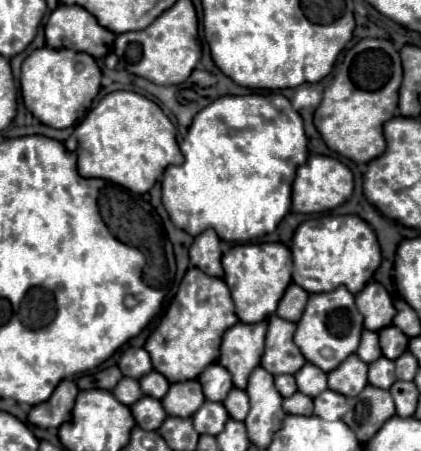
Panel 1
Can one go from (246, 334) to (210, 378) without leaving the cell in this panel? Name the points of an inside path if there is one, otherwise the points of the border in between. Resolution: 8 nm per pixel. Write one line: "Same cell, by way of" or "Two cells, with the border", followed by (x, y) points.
Two cells, with the border (218, 362), (223, 367), (225, 367), (225, 369), (227, 369), (227, 371), (229, 371), (229, 373), (232, 375), (234, 388)

